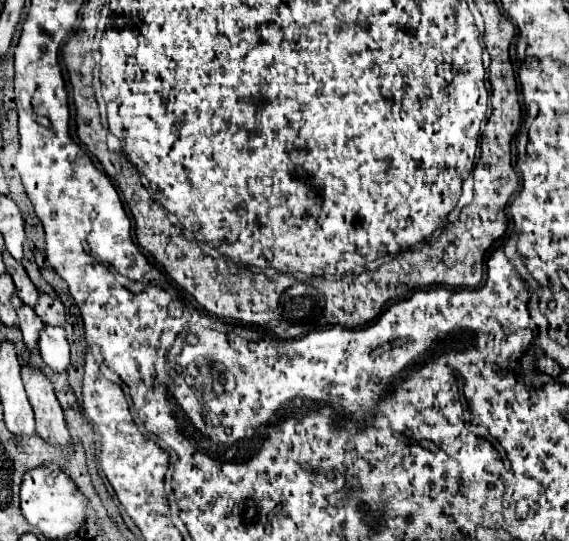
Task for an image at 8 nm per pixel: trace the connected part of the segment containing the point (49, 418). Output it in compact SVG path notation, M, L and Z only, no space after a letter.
M30 364L22 366L22 380L28 392L28 400L36 414L36 432L50 444L66 448L70 442L70 434L64 422L64 414L60 402L54 396L52 382L46 374Z

